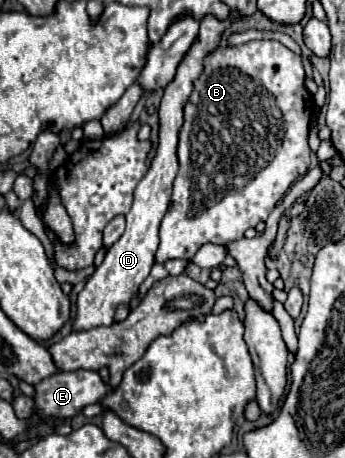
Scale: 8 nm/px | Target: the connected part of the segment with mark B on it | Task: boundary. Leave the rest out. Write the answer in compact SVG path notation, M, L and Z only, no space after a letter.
M253 40L241 46L217 46L203 60L203 72L193 82L193 92L183 108L185 122L179 130L179 172L173 182L173 196L163 216L159 236L161 244L155 262L173 258L191 260L195 252L211 242L225 244L243 238L247 228L265 222L275 204L309 170L311 150L307 144L309 120L315 108L313 96L303 86L305 70L301 56L277 40Z

